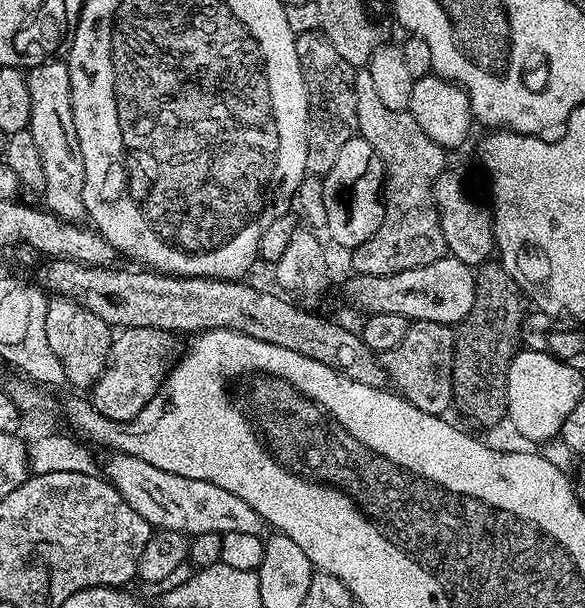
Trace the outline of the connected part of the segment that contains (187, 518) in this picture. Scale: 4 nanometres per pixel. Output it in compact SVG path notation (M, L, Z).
M113 452L108 461L107 480L112 486L157 530L170 529L185 535L197 533L219 533L230 531L247 531L250 535L261 535L265 532L266 522L250 507L250 503L242 503L238 495L230 491L222 491L222 487L214 487L214 483L206 483L202 479L186 479L182 475L170 475L170 471L158 471L158 467L150 467L142 459L134 455Z

